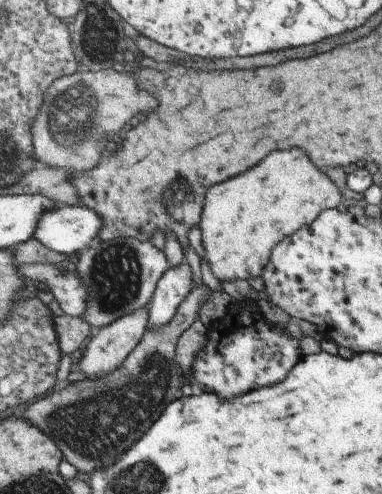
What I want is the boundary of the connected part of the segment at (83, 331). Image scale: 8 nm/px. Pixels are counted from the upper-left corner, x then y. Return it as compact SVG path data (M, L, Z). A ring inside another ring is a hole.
M67 315L54 316L53 319L62 354L76 351L96 331L84 319L73 319Z

